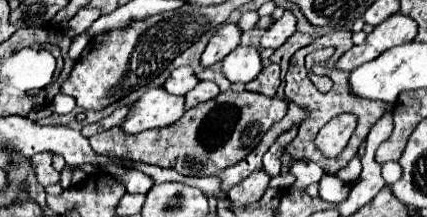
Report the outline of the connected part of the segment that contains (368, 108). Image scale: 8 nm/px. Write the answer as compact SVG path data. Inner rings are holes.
M331 31L331 33L325 33L323 37L315 39L315 41L309 43L307 47L301 47L301 49L291 57L291 65L289 65L289 71L287 71L287 75L285 75L285 95L287 95L287 99L295 101L295 103L297 103L299 107L303 107L303 111L307 113L307 119L301 121L301 125L299 125L297 137L285 147L285 151L287 151L289 155L293 155L295 159L305 159L305 161L313 161L313 163L321 165L323 171L329 173L329 175L333 175L335 171L343 169L343 167L357 155L357 149L359 149L361 141L367 137L367 133L369 133L369 129L373 127L373 123L377 121L377 115L383 115L383 111L385 111L385 102L363 99L363 97L351 93L351 89L349 89L349 75L351 75L351 73L349 73L349 71L339 71L339 69L333 68L334 63L339 61L339 57L341 57L343 53L347 53L351 47L353 47L353 43L351 43L351 31ZM331 45L335 47L335 53L326 65L326 75L333 81L333 86L329 93L321 93L321 91L317 91L317 87L311 83L311 79L309 79L309 75L307 75L305 57L307 57L311 51L315 51L315 49L331 47ZM343 111L355 113L355 115L361 119L361 125L357 125L357 129L355 129L355 133L353 133L353 143L347 143L347 147L345 147L345 151L341 153L341 157L335 157L335 159L323 157L323 153L315 149L313 137L317 135L317 131L321 129L323 123L331 121L331 117L337 117L337 113L343 113Z

